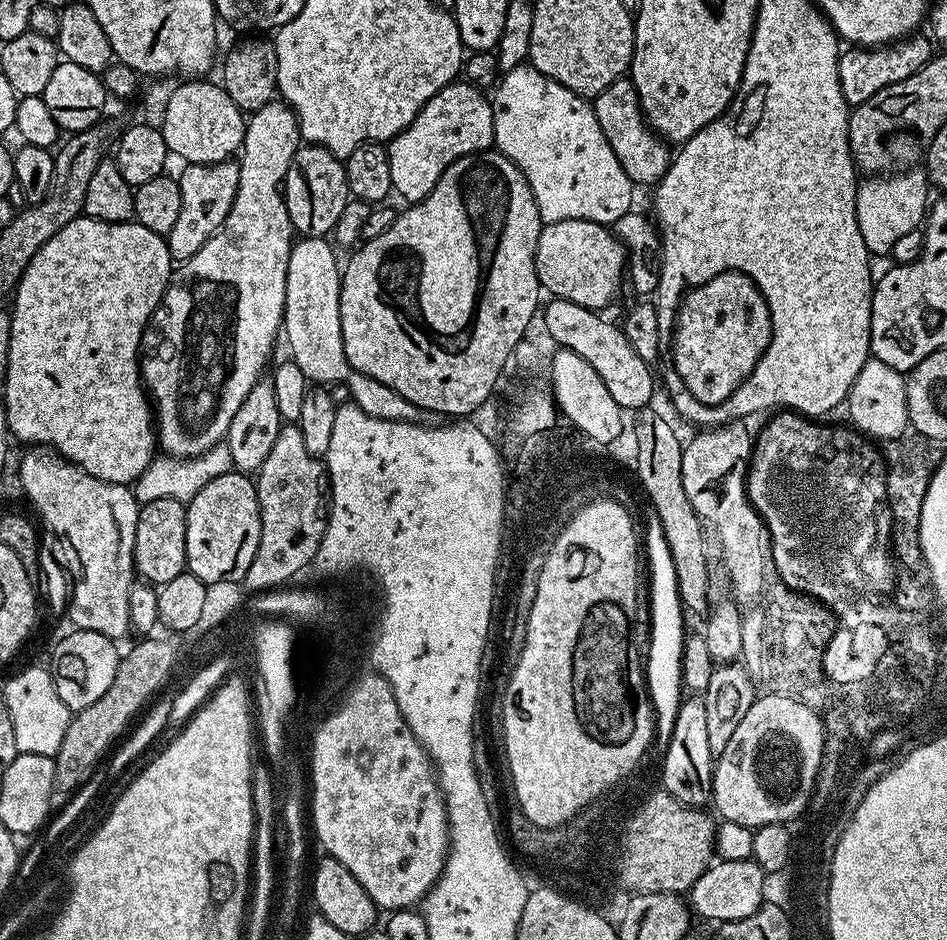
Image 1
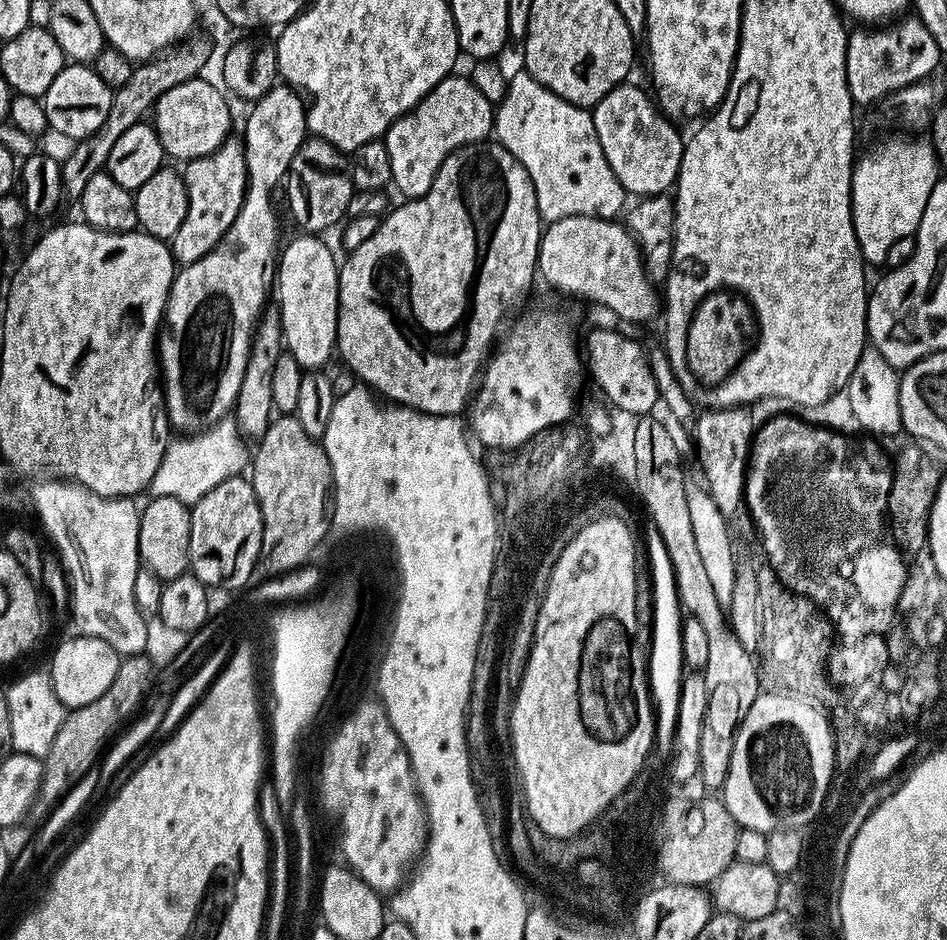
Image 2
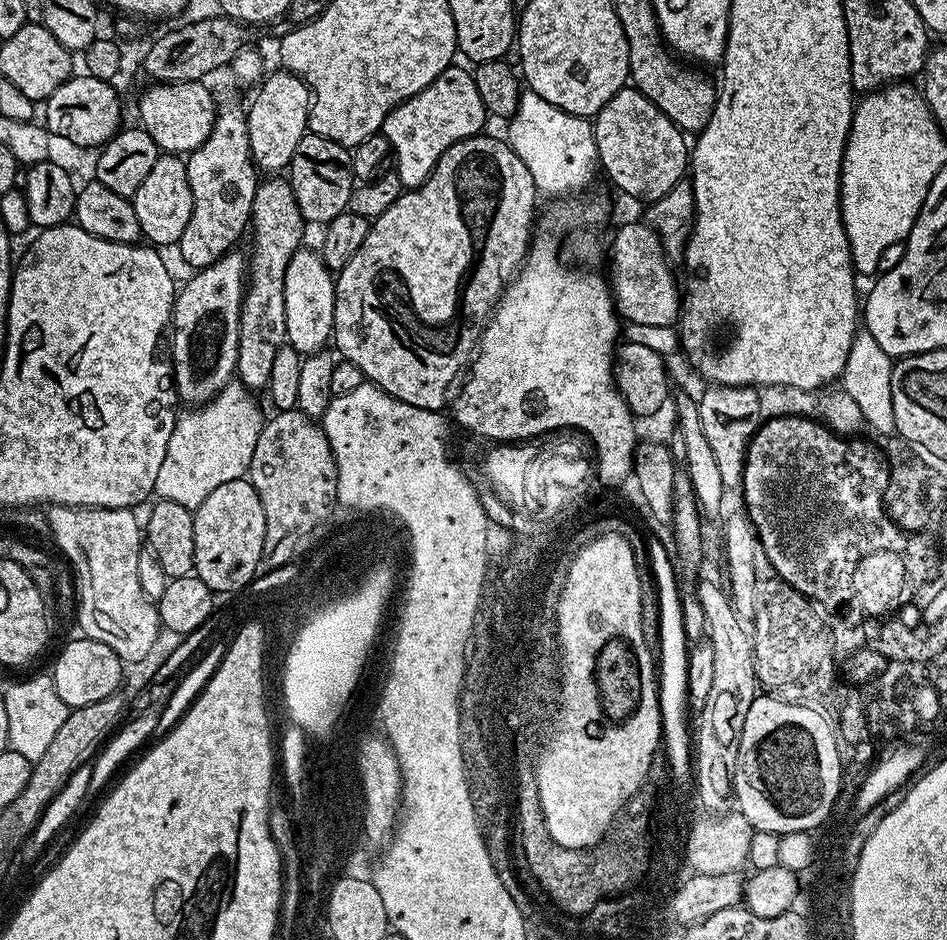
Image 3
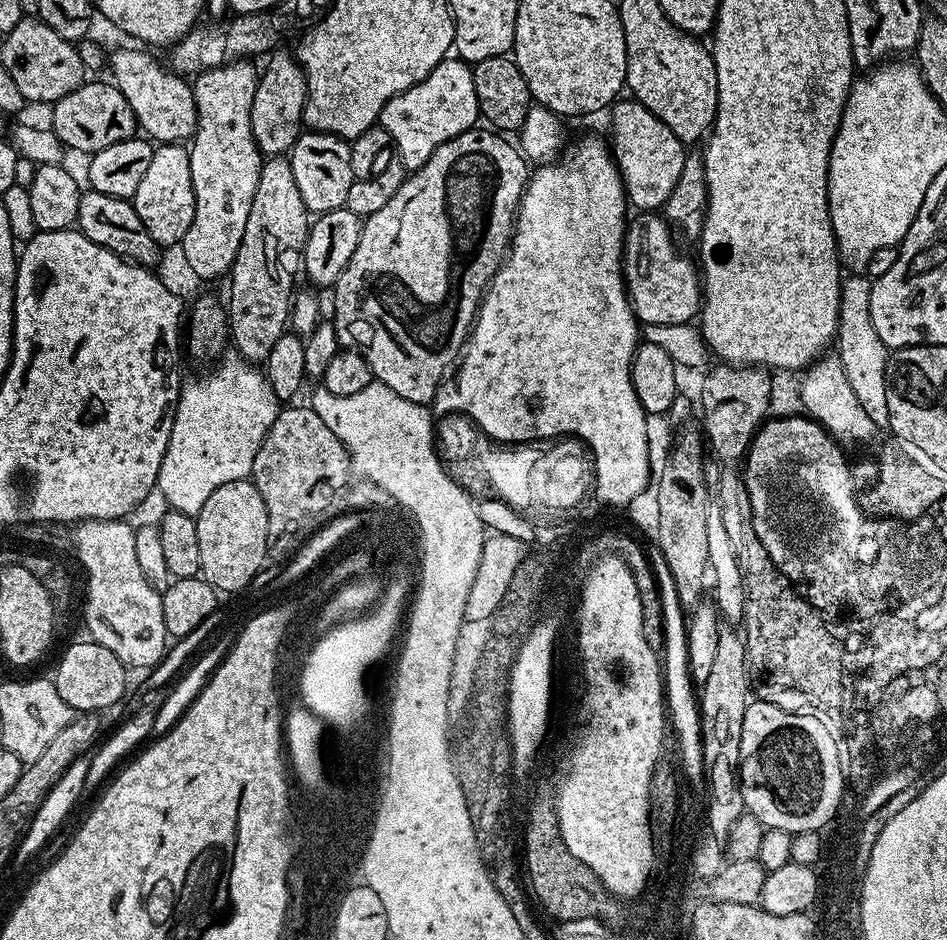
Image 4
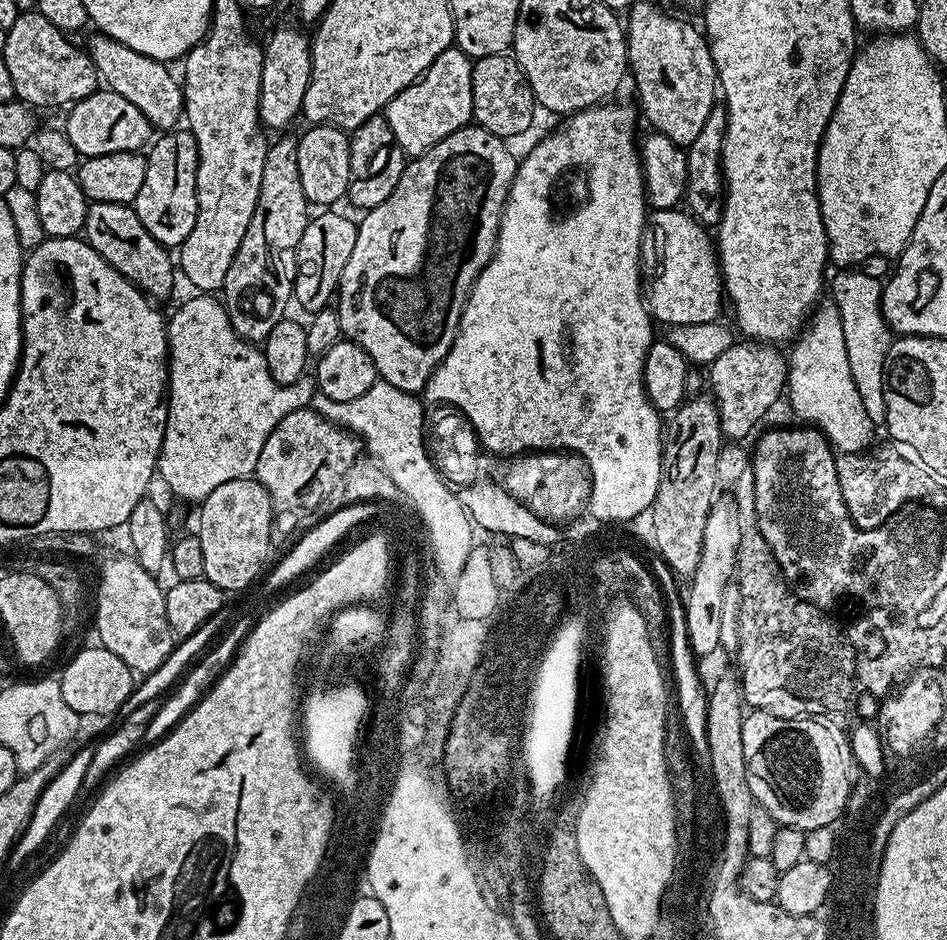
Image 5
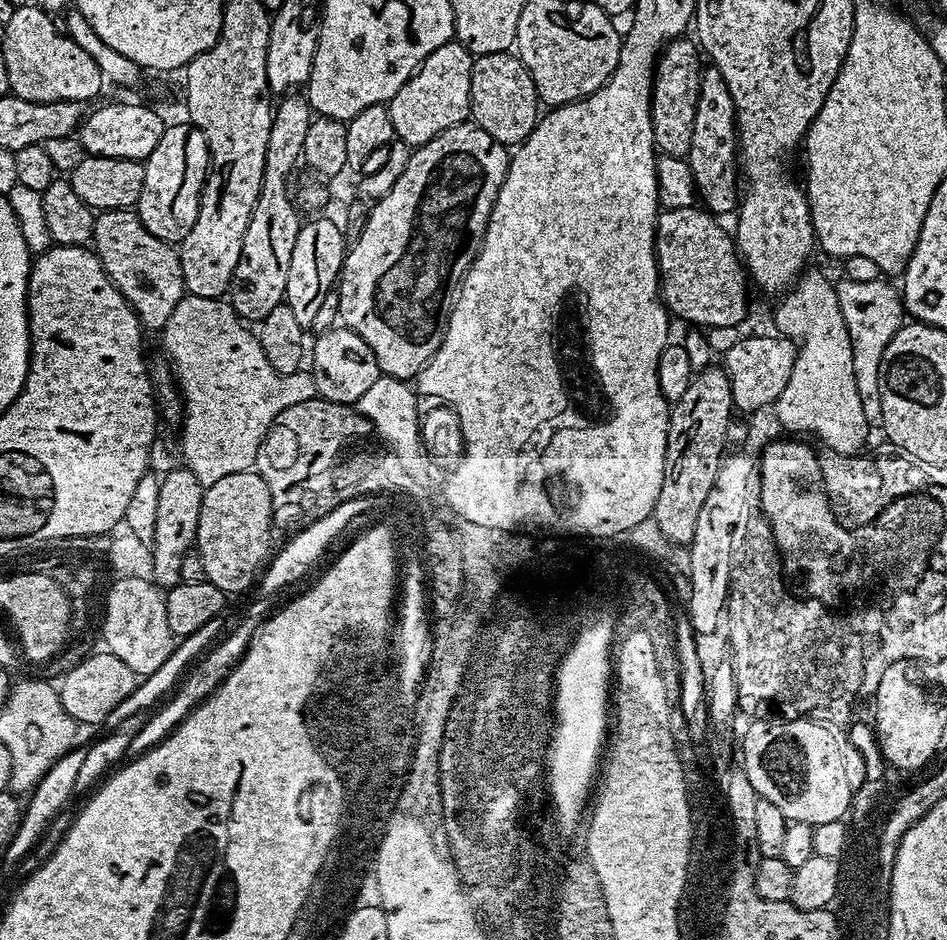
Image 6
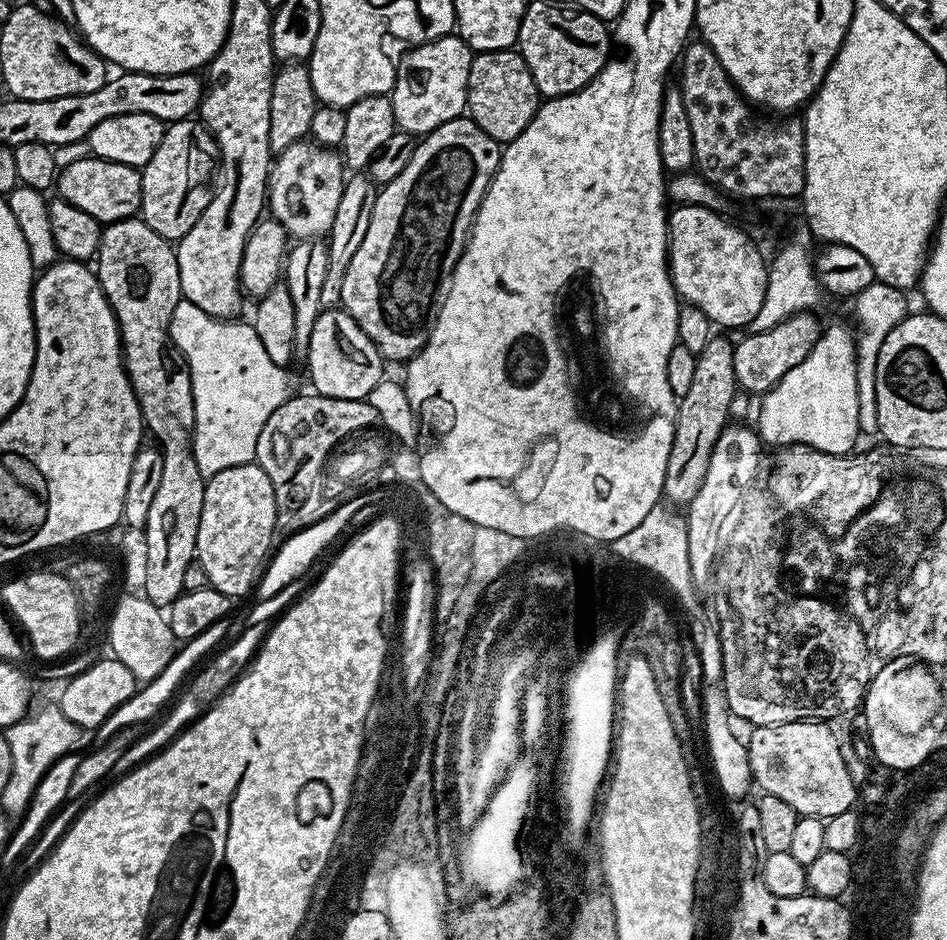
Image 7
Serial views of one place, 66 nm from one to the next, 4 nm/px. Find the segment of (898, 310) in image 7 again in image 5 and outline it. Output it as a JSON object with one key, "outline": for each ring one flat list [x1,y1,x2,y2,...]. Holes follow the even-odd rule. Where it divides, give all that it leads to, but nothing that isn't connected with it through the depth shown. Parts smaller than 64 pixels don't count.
{"outline":[[840,270,830,280,830,300,836,304,841,316,842,333,846,338,847,361,855,389,862,398,863,409,875,426,884,424,886,418,886,390,884,389,884,367,888,347,892,345,893,333,884,320,880,308,880,299,884,293,884,284,870,278,863,270]]}

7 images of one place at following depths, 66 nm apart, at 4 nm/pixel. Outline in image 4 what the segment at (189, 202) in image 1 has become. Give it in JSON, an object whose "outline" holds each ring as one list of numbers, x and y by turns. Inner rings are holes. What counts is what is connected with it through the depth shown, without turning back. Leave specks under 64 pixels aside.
{"outline":[[243,59,222,64,218,68,206,68,195,77,192,84,193,98,197,108,197,124,196,130,190,139,188,157,190,158,190,174,194,182,194,202,196,205,194,206,194,222,190,222,190,230,186,230,182,241,182,249,184,248,184,260,188,263,189,270,200,280,216,280,219,276,227,277,231,273,232,263,238,254,238,246,242,246,242,234,246,234,246,218,250,218,250,202,254,202,254,190,258,190,258,174,262,163,262,153,260,147,256,145,256,139,250,126,250,110,256,93,258,68,255,68,252,64,255,63]]}

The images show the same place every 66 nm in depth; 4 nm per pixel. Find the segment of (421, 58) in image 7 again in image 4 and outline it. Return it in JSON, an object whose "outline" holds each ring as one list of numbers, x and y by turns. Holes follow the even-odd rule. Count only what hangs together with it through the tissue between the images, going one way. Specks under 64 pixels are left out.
{"outline":[[446,58,434,66,434,70,430,70,422,82,390,98,390,102,382,106,378,124,390,134,392,148,405,169,415,170,428,161,430,154,434,154,442,142,450,142,450,138,477,127,480,119,471,67,459,58]]}

